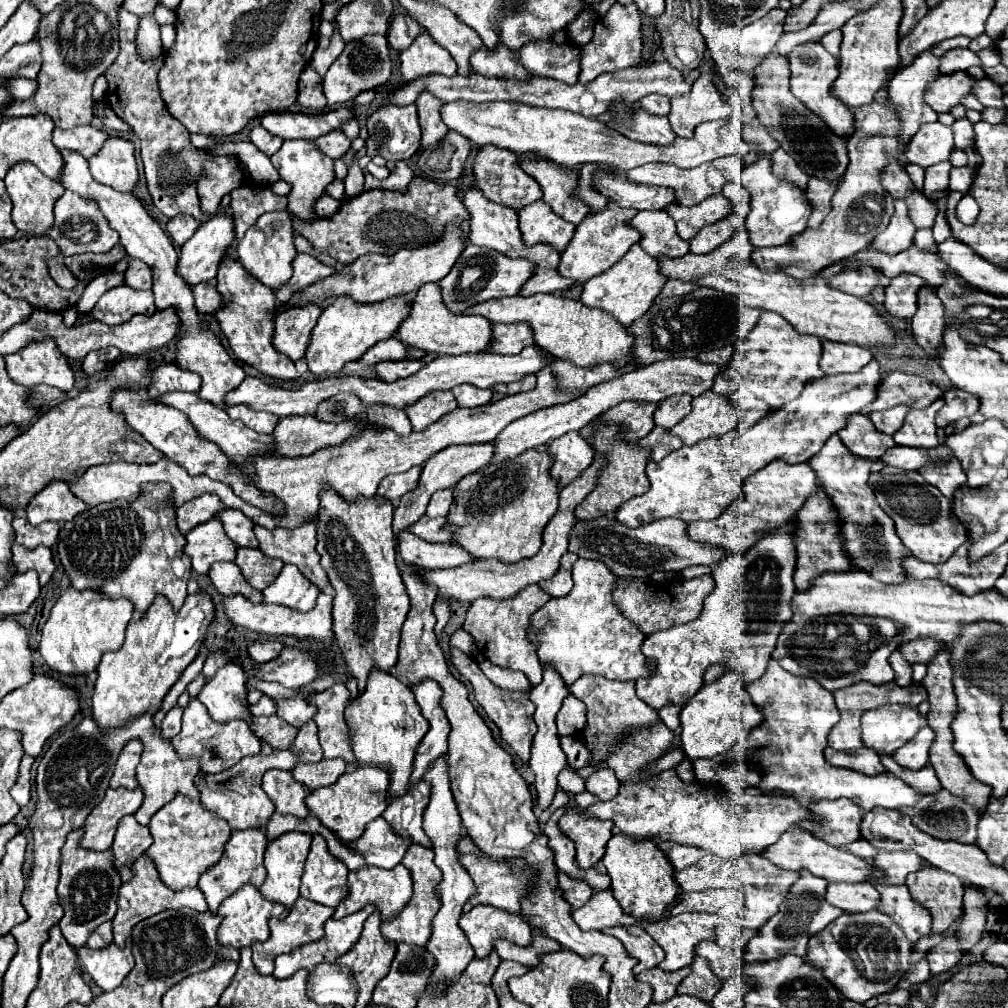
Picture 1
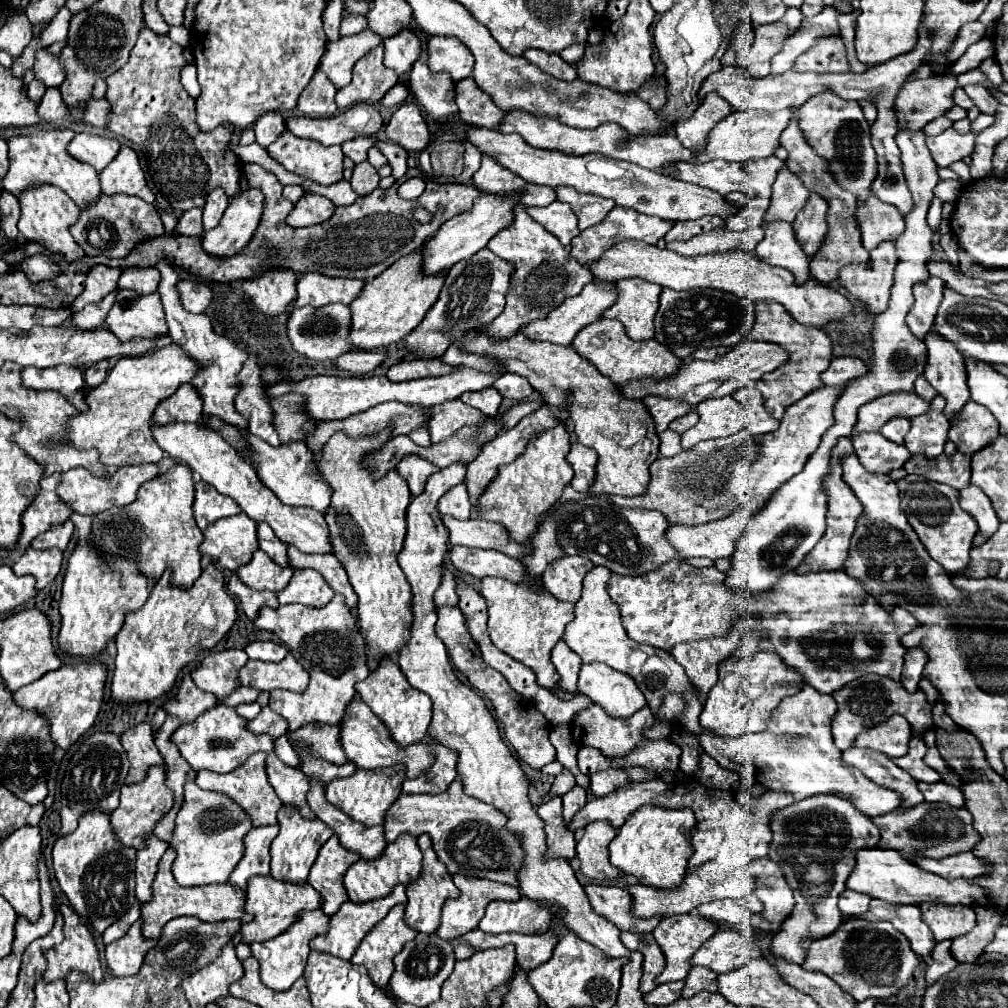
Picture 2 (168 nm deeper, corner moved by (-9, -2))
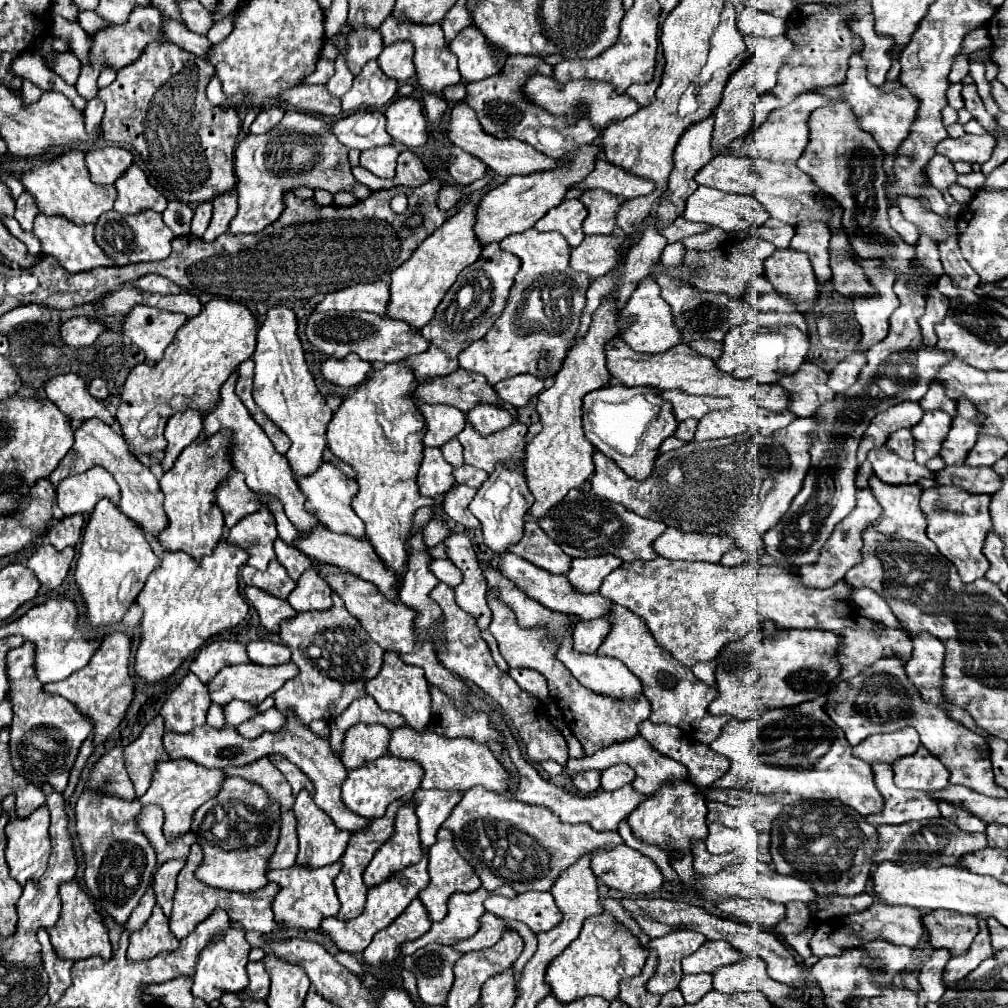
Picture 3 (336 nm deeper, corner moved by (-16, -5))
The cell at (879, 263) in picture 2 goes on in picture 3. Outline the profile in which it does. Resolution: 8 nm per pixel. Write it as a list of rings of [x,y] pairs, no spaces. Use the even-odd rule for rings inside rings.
[[[876,260],[860,262],[860,266],[866,268],[866,274],[870,276],[870,282],[874,284],[874,288],[880,292],[876,296],[854,298],[854,314],[862,328],[862,338],[858,344],[860,352],[866,352],[870,346],[874,346],[886,338],[888,328],[890,328],[888,320],[890,320],[892,312],[896,310],[896,306],[900,304],[896,294],[892,292],[896,276],[880,272],[878,264],[880,262],[876,262]]]

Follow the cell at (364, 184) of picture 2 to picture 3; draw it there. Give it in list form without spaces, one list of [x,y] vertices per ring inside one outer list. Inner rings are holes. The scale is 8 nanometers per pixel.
[[[288,110],[278,126],[274,126],[270,132],[252,136],[248,134],[234,152],[234,172],[236,172],[236,192],[238,192],[238,214],[230,222],[232,234],[250,234],[260,232],[268,224],[272,224],[284,210],[284,194],[292,192],[300,186],[306,188],[324,188],[328,192],[352,192],[358,200],[364,200],[370,196],[372,191],[365,185],[359,183],[352,172],[348,162],[349,149],[338,142],[338,138],[330,132],[330,124],[320,120],[318,116]]]

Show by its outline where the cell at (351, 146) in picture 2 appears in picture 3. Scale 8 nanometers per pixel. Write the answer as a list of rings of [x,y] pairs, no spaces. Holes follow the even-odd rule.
[[[382,146],[376,150],[364,150],[360,156],[360,166],[370,170],[380,178],[394,178],[396,174],[396,158],[400,150],[396,146]]]

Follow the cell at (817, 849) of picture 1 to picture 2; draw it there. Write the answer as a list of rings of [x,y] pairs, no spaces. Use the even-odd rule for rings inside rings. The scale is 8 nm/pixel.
[[[881,847],[855,851],[855,867],[847,877],[847,889],[885,899],[889,903],[911,903],[911,905],[919,905],[925,901],[929,901],[929,903],[963,903],[963,905],[973,905],[975,901],[985,903],[985,891],[981,891],[981,887],[973,887],[973,883],[969,879],[947,881],[937,875],[929,875],[927,871],[921,871],[913,863],[907,863],[899,851],[881,849]]]

